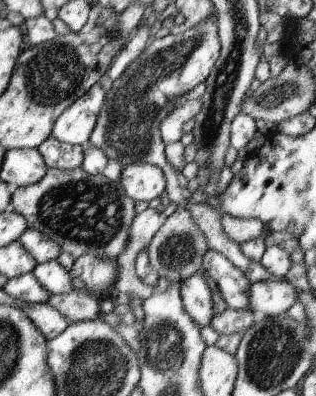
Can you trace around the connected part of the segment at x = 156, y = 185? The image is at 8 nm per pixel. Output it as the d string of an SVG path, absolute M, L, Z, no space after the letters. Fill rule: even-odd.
M136 162L123 168L119 185L135 203L146 203L160 197L166 189L164 172L155 165Z

